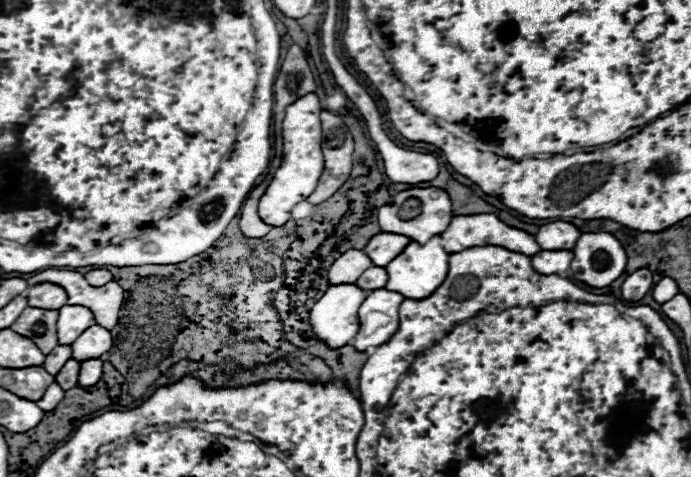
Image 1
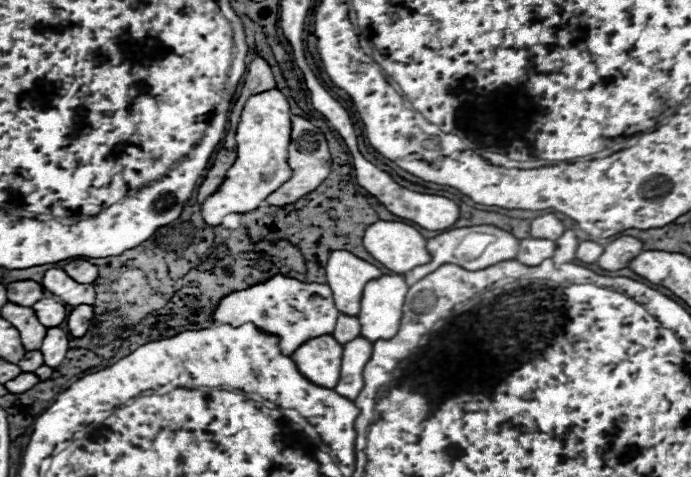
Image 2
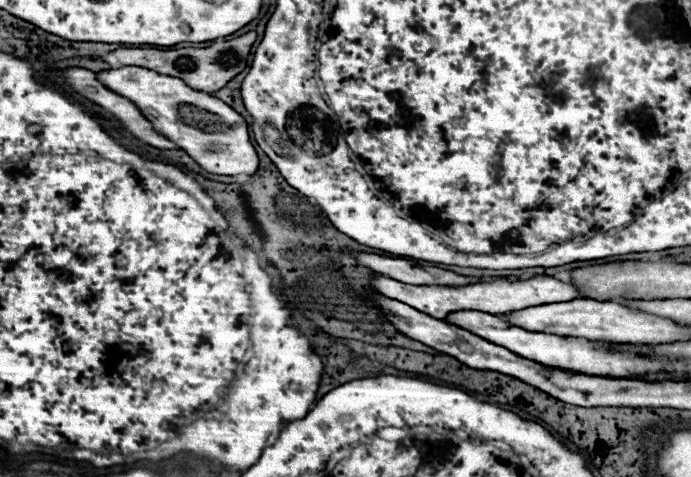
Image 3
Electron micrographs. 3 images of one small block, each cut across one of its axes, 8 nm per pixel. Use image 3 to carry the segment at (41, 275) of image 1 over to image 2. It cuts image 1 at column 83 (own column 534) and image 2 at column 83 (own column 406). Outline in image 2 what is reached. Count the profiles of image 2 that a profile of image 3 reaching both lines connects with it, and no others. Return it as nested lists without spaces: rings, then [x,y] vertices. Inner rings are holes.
[[[52,268],[44,274],[42,286],[70,306],[80,306],[80,304],[92,306],[96,300],[96,292],[92,284],[78,284],[64,270],[58,268]]]

